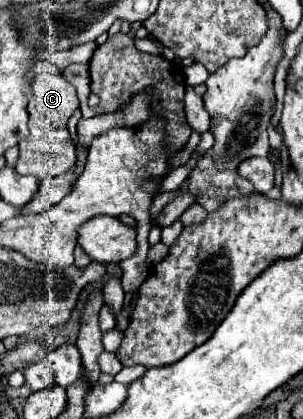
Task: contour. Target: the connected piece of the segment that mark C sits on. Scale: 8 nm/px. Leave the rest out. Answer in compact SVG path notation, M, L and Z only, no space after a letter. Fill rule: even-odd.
M36 74L32 84L32 96L28 102L30 136L18 144L20 146L20 158L16 164L18 174L32 174L38 180L46 180L50 176L64 174L76 162L76 146L68 134L66 122L74 114L78 104L80 102L76 96L76 88L62 76Z

